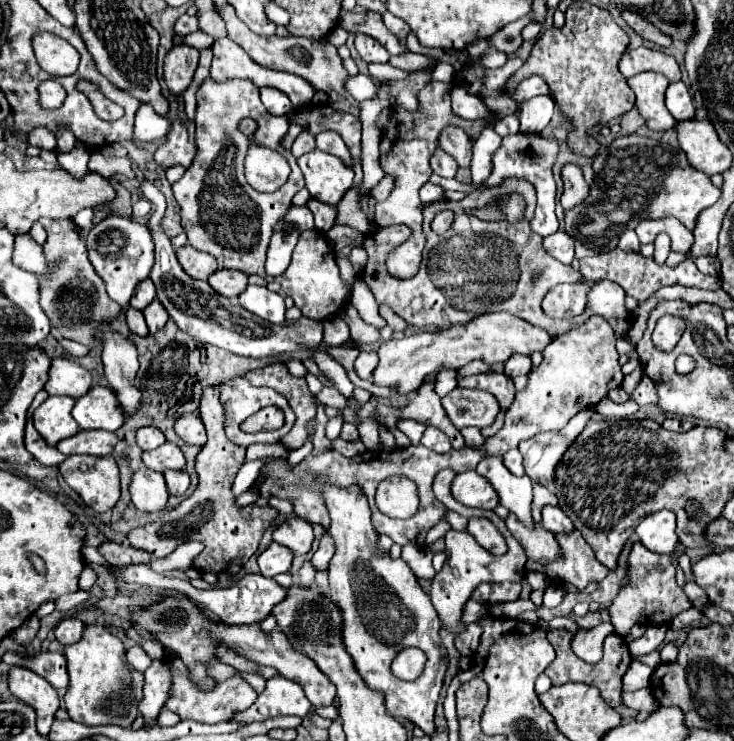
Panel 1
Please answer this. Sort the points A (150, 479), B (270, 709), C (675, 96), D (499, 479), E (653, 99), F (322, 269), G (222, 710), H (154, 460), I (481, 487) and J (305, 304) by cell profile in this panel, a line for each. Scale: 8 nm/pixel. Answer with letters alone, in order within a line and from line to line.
A
B
C
D
E
F J
G
H
I

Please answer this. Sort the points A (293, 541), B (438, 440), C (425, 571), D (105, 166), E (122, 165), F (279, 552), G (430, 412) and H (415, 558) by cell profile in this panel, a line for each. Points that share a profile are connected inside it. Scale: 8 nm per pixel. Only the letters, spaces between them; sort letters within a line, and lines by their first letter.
A
B
C H
D E
F
G

